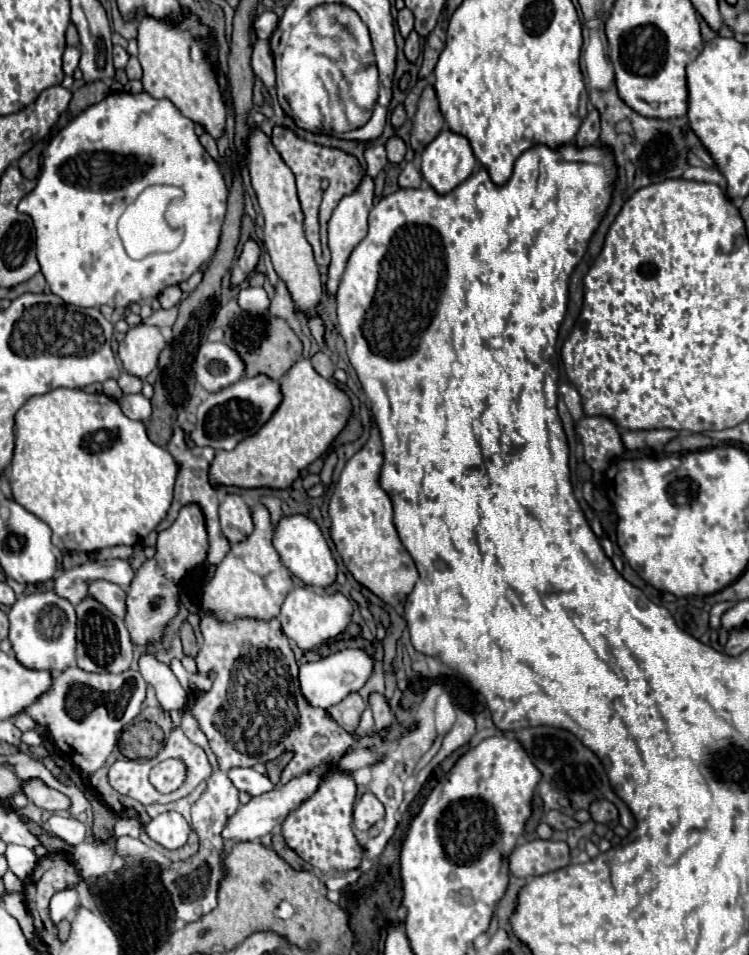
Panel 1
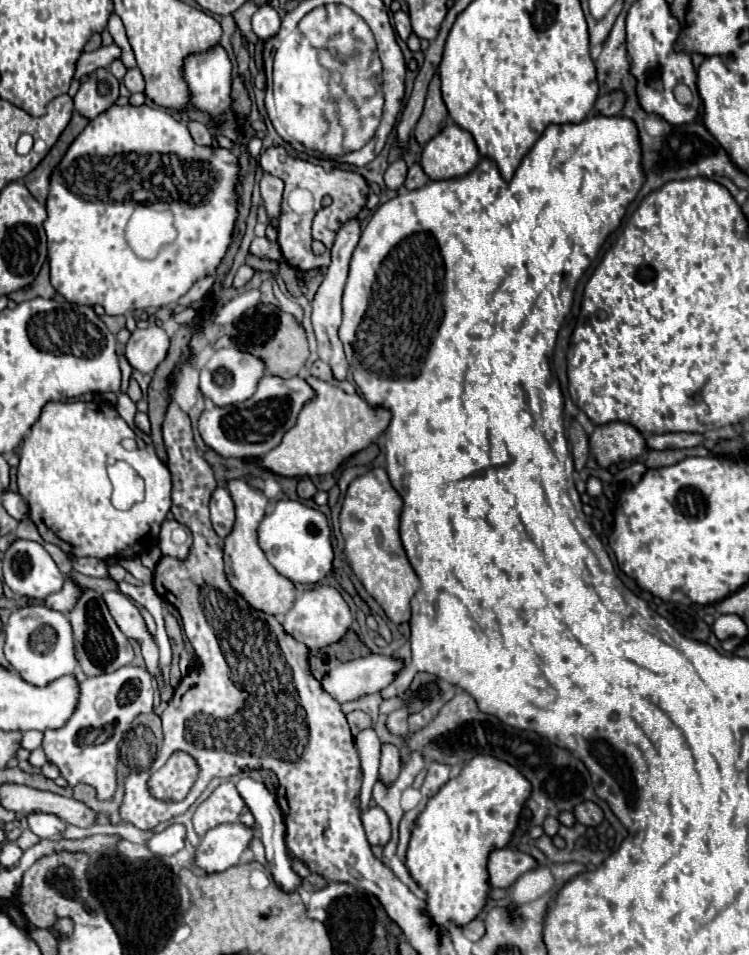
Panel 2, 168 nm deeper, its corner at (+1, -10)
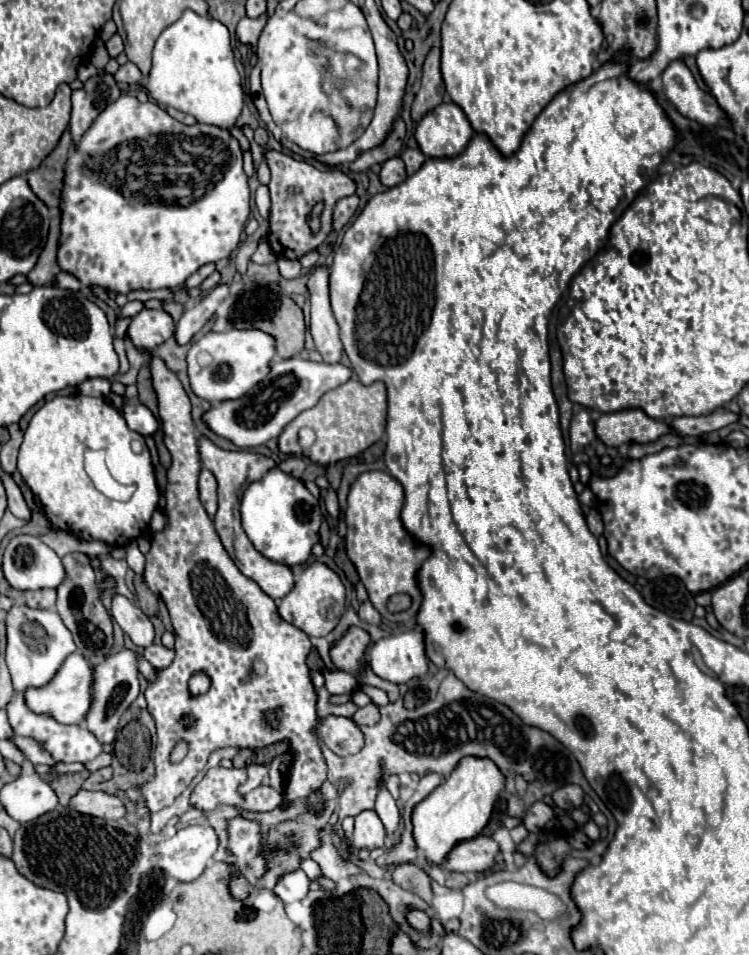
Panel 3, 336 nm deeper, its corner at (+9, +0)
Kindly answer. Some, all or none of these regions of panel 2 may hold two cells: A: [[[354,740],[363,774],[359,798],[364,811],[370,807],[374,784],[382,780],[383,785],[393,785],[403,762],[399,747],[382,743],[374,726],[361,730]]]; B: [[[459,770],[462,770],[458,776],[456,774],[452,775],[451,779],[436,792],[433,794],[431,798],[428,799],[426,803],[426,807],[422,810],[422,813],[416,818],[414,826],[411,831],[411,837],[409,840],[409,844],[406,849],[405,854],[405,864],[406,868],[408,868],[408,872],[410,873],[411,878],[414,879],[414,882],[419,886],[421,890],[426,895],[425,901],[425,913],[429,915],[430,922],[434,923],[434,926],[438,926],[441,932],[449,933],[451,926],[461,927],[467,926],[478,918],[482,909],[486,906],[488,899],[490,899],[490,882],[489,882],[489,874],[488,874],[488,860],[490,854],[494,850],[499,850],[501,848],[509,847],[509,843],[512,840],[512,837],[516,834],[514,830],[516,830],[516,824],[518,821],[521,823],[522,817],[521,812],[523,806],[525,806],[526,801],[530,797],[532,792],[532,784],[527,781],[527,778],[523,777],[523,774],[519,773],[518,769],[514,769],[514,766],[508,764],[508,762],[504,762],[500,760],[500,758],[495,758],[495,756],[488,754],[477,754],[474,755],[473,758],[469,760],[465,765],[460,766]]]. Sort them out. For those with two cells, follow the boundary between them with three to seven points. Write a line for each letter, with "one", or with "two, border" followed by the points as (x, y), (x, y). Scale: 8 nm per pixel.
A: two, border (383, 743), (380, 746), (378, 760), (379, 779)
B: one

